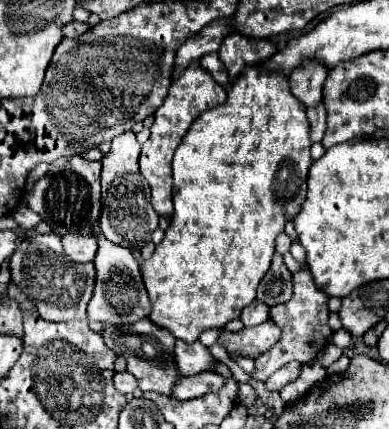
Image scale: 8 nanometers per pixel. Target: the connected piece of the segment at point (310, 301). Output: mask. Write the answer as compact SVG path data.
M304 265L300 271L292 273L292 283L294 283L294 295L288 303L270 307L270 319L276 321L282 329L282 339L278 345L274 345L270 351L262 353L262 357L254 359L254 373L250 375L252 379L266 381L272 373L276 373L280 367L284 367L290 361L300 361L300 363L310 363L316 361L318 353L330 343L332 329L328 325L328 295L322 293L312 279L310 269Z

